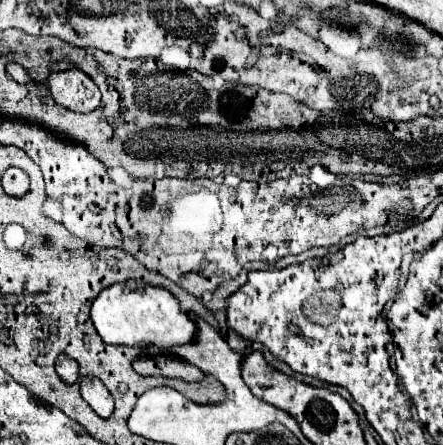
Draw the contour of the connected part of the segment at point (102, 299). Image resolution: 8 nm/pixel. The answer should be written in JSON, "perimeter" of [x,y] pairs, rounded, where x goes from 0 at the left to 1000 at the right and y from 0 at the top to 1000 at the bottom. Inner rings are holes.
{"perimeter":[[[321,631],[257,636],[226,654],[208,681],[208,721],[221,753],[253,775],[348,775],[366,789],[424,775],[442,757],[442,730],[406,699],[402,676],[375,649],[330,640]]]}

